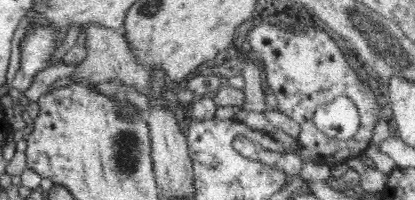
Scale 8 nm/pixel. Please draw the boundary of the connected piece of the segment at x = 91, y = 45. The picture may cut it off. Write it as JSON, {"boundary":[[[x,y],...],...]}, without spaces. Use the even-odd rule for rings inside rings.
{"boundary":[[[89,23],[86,31],[85,47],[88,53],[86,59],[82,60],[71,76],[56,80],[52,86],[64,87],[64,85],[78,83],[78,81],[94,84],[105,81],[121,81],[126,85],[134,86],[139,93],[150,97],[152,95],[150,71],[137,61],[133,49],[124,38],[124,29],[115,30],[100,26],[98,23]]]}

